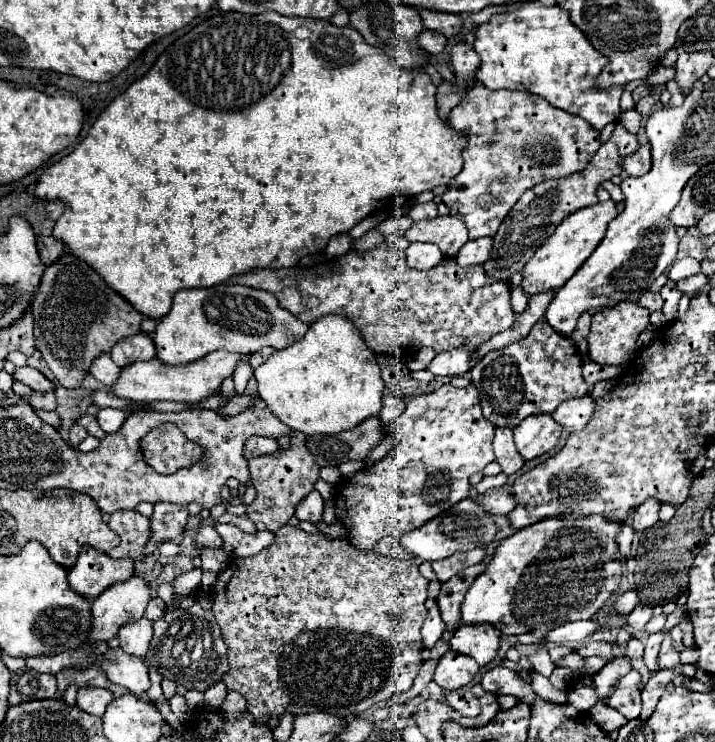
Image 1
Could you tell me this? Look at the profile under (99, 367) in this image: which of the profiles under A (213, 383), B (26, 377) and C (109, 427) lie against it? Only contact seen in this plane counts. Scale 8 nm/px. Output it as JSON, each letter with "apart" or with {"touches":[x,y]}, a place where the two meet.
{"A":{"touches":[117,380]},"B":"apart","C":"apart"}

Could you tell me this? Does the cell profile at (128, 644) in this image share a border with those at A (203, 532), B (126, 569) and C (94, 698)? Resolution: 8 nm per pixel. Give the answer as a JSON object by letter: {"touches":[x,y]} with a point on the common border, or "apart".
{"A":"apart","B":"apart","C":"apart"}

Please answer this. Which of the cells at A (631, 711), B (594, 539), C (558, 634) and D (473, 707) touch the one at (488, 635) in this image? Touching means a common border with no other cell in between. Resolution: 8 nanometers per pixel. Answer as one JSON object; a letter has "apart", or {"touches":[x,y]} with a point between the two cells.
{"A":"apart","B":{"touches":[482,623]},"C":"apart","D":"apart"}

